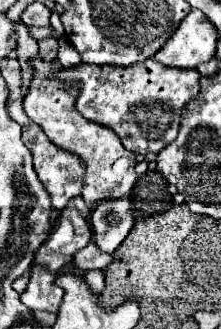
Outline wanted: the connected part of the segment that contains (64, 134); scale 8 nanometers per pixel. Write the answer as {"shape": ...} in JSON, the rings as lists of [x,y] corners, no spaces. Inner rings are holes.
{"shape":[[[36,54],[32,60],[32,78],[30,78],[30,88],[28,94],[24,96],[24,110],[26,114],[42,126],[44,134],[54,142],[58,148],[68,150],[78,154],[84,164],[86,164],[86,178],[84,178],[84,188],[82,188],[82,198],[94,206],[100,200],[110,200],[110,198],[120,198],[120,196],[130,196],[130,190],[138,178],[134,166],[136,166],[136,154],[130,154],[114,134],[114,130],[106,126],[98,126],[82,114],[78,114],[74,102],[78,96],[78,84],[68,84],[60,78],[54,78],[54,72],[64,70],[58,60],[54,60],[54,66],[50,62],[42,62],[40,54]]]}

